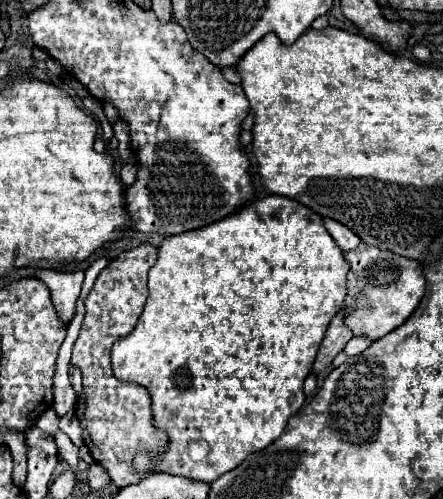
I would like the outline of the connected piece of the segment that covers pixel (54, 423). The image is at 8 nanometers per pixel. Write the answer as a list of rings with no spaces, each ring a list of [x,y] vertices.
[[[50,407],[38,421],[36,421],[36,427],[40,429],[40,431],[48,431],[50,435],[54,435],[56,431],[58,431],[58,423],[60,423],[60,417],[56,415],[56,411]]]

